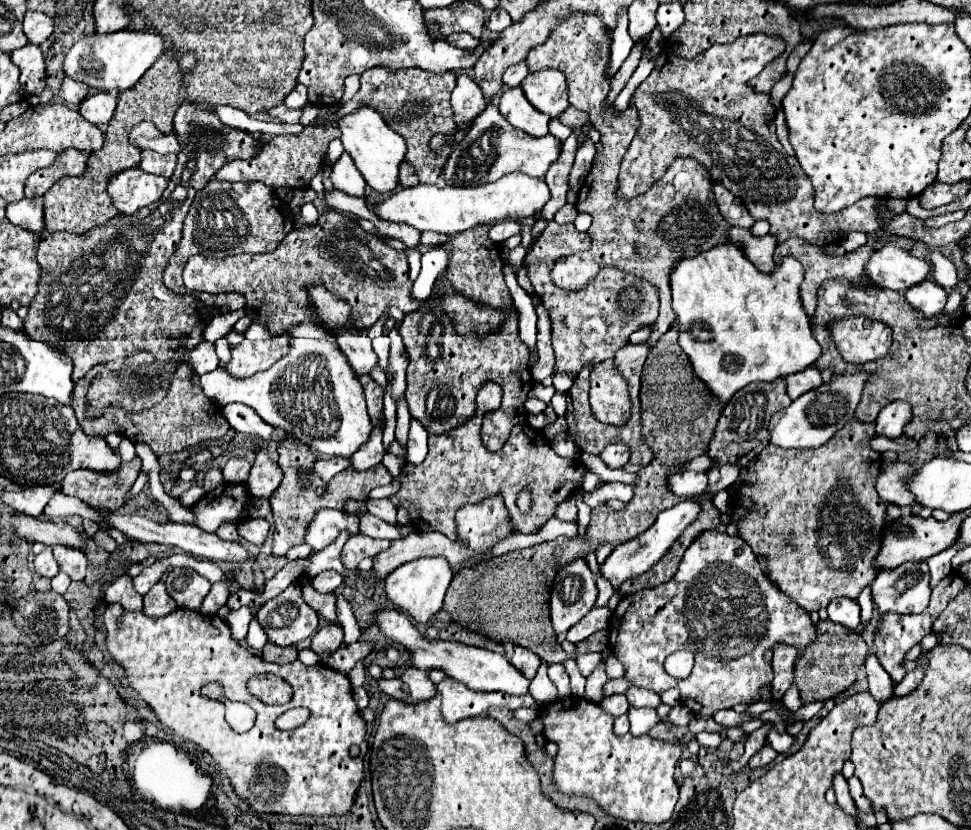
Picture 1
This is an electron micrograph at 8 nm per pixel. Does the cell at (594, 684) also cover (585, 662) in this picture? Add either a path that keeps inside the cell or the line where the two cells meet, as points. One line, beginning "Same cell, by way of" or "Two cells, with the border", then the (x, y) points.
Two cells, with the border (586, 677), (588, 677), (602, 663), (603, 659)

